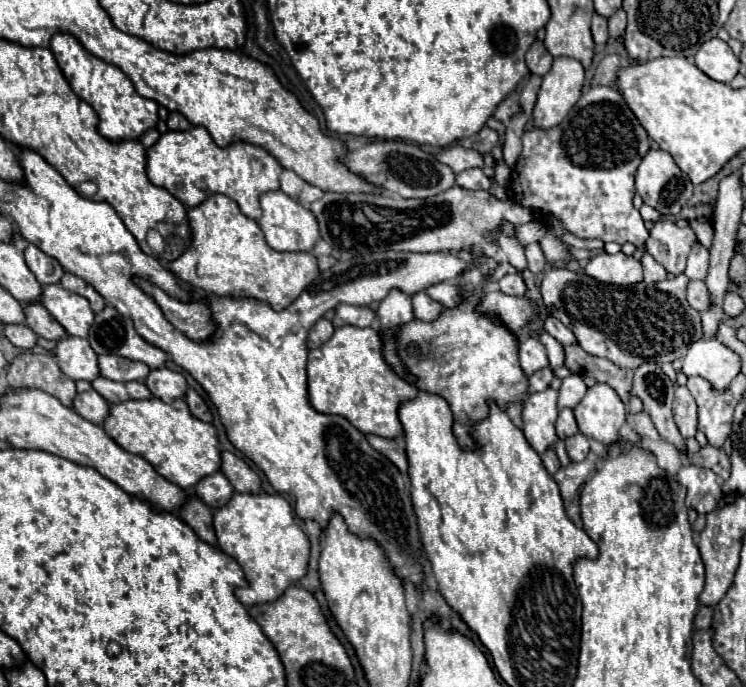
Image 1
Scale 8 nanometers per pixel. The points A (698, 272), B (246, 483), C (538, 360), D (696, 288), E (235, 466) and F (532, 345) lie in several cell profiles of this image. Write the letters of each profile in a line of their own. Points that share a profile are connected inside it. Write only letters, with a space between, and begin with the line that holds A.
A
B E
C F
D

